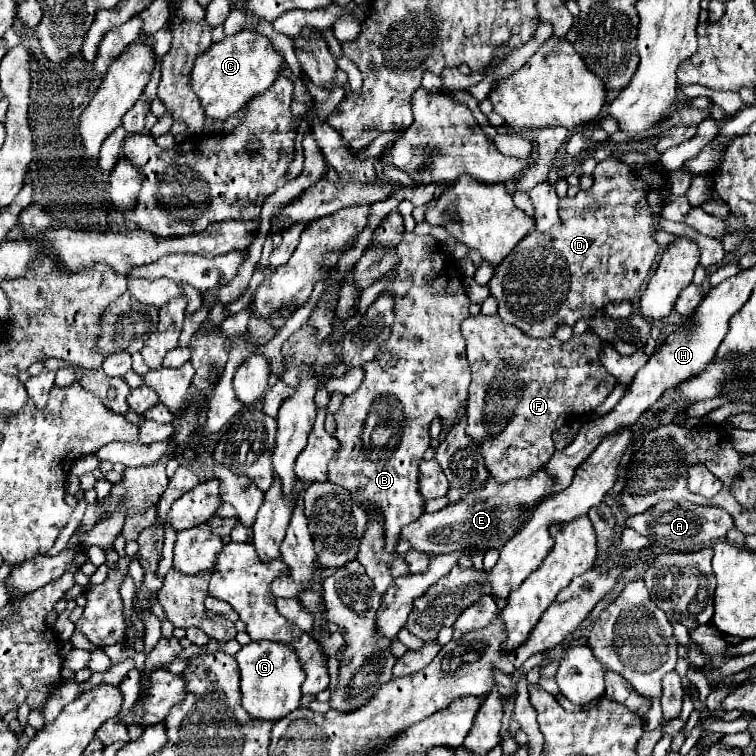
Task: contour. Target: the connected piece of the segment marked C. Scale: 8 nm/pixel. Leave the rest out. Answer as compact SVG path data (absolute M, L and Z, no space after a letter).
M241 30L233 36L225 36L217 44L211 44L207 52L197 56L191 74L191 88L201 98L207 116L213 120L225 120L239 112L249 98L265 92L275 82L283 66L283 56L273 48L267 36L253 30Z

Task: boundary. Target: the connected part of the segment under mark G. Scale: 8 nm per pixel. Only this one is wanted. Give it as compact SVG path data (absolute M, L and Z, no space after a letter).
M271 640L249 642L235 654L235 660L239 664L243 708L253 718L275 722L275 720L287 716L289 712L293 712L295 708L299 708L301 684L305 680L305 672L291 646L271 642Z

